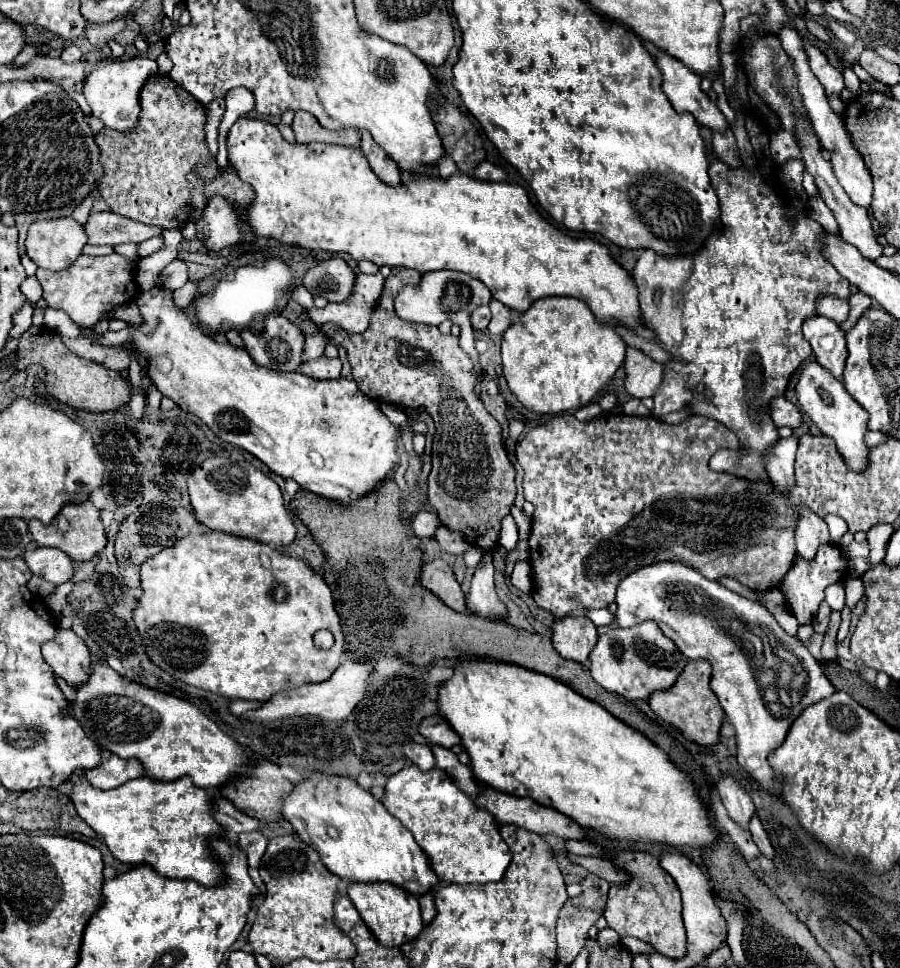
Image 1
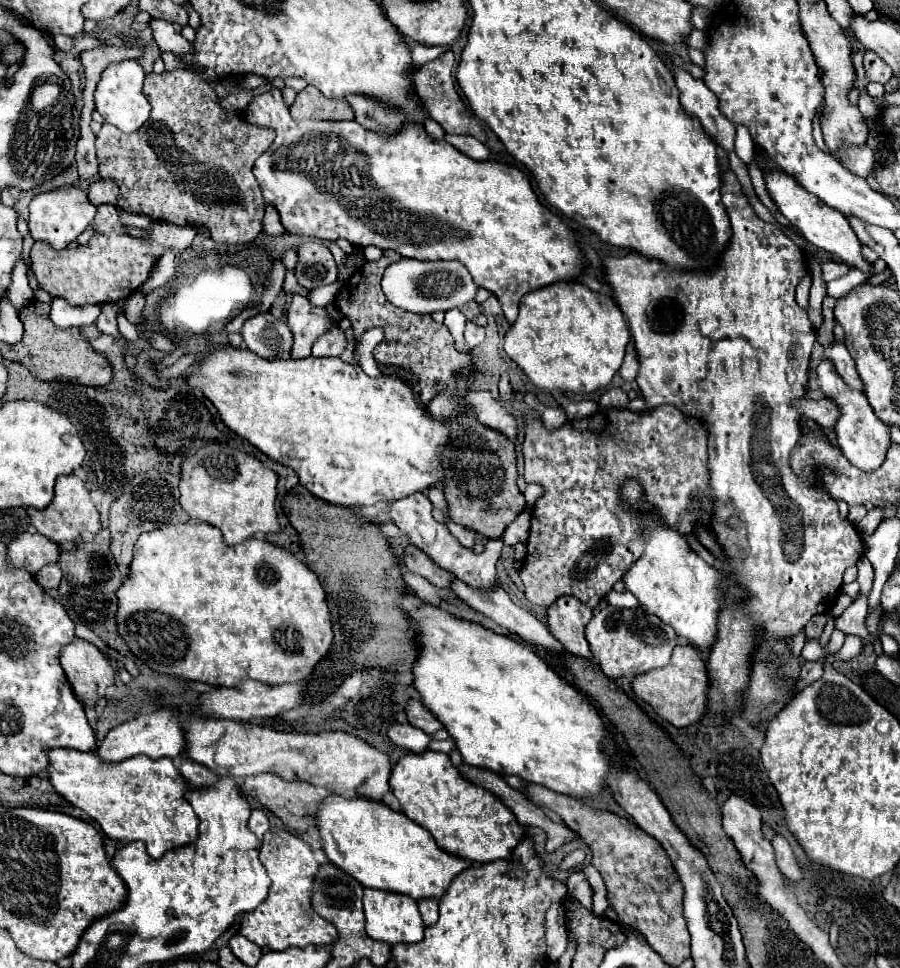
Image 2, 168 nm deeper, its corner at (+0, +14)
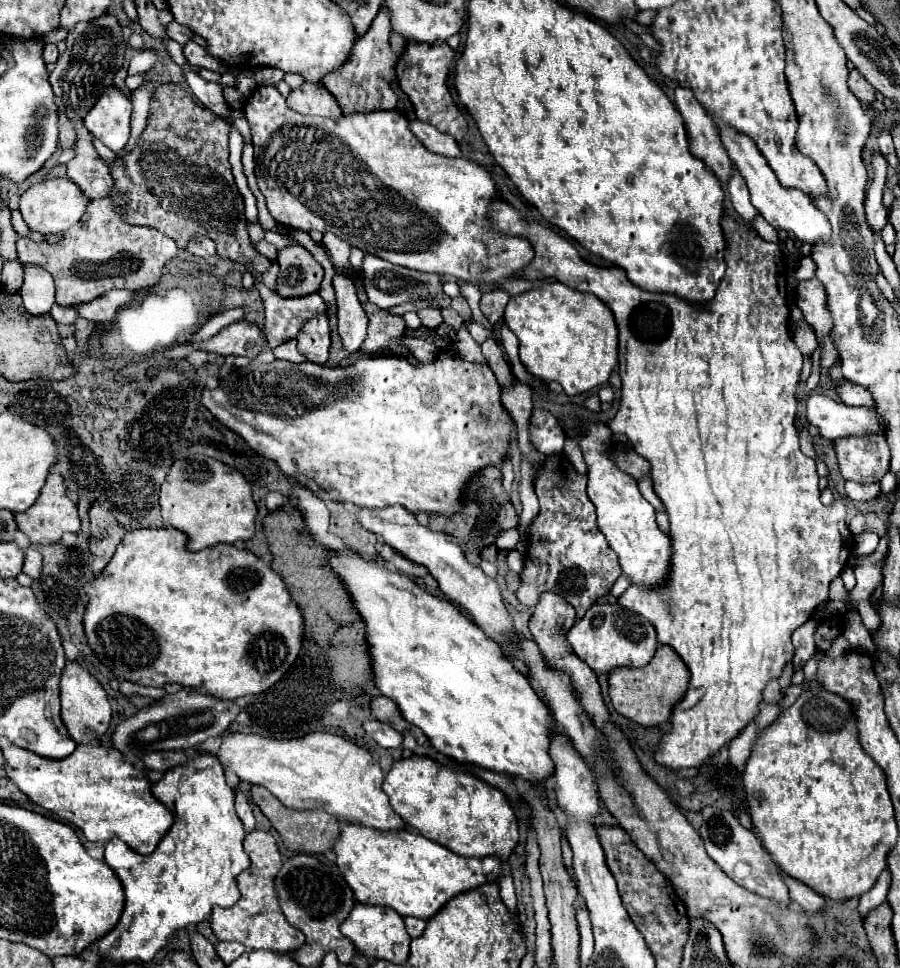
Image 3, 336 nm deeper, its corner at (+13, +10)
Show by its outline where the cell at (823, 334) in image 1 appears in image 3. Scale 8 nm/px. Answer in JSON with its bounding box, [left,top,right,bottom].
[836,382,874,408]

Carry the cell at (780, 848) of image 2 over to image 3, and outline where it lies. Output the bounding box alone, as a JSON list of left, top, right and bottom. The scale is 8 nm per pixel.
[782,874,824,914]

